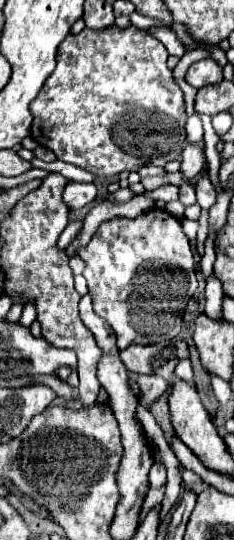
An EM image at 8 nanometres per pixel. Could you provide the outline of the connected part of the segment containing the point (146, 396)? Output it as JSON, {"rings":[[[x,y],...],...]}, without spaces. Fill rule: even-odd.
{"rings":[[[140,374],[138,376],[138,384],[140,384],[140,390],[142,390],[142,398],[140,398],[140,404],[144,408],[150,410],[150,404],[166,390],[168,382],[156,374]]]}

